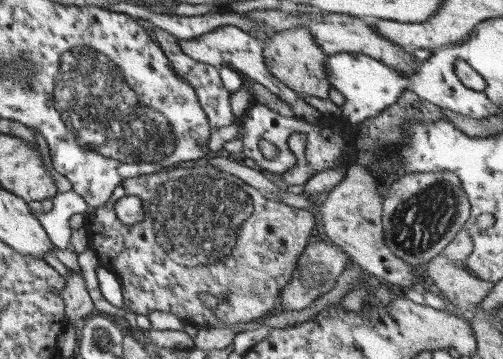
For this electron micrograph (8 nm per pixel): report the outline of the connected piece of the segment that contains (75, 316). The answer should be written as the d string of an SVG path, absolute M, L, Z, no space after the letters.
M68 270L65 288L55 293L64 301L64 311L67 325L80 325L84 319L95 313L94 304L87 291L87 286L82 275Z

